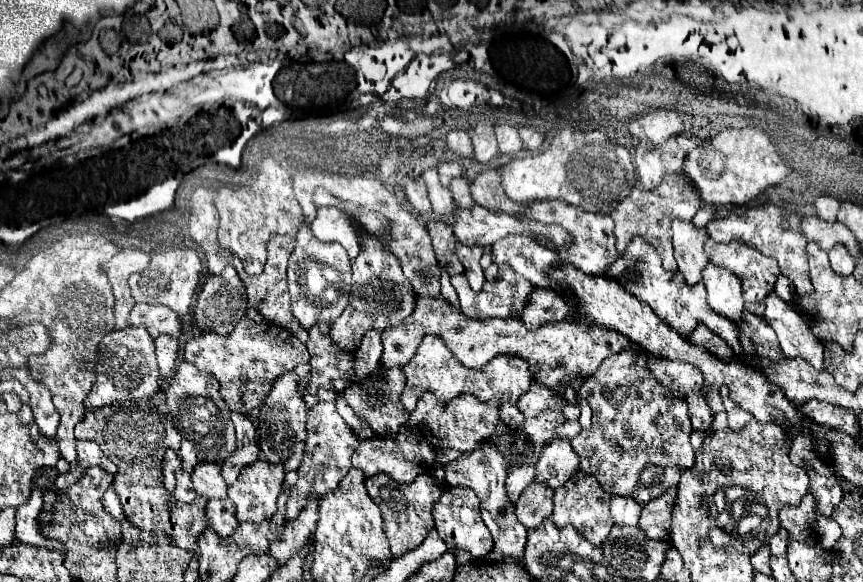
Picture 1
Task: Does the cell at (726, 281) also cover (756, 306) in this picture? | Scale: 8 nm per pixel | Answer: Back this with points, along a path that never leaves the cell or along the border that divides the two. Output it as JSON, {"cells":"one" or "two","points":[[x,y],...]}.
{"cells":"two","points":[[709,261],[730,270],[739,278],[742,286],[742,297],[745,301],[745,309]]}

